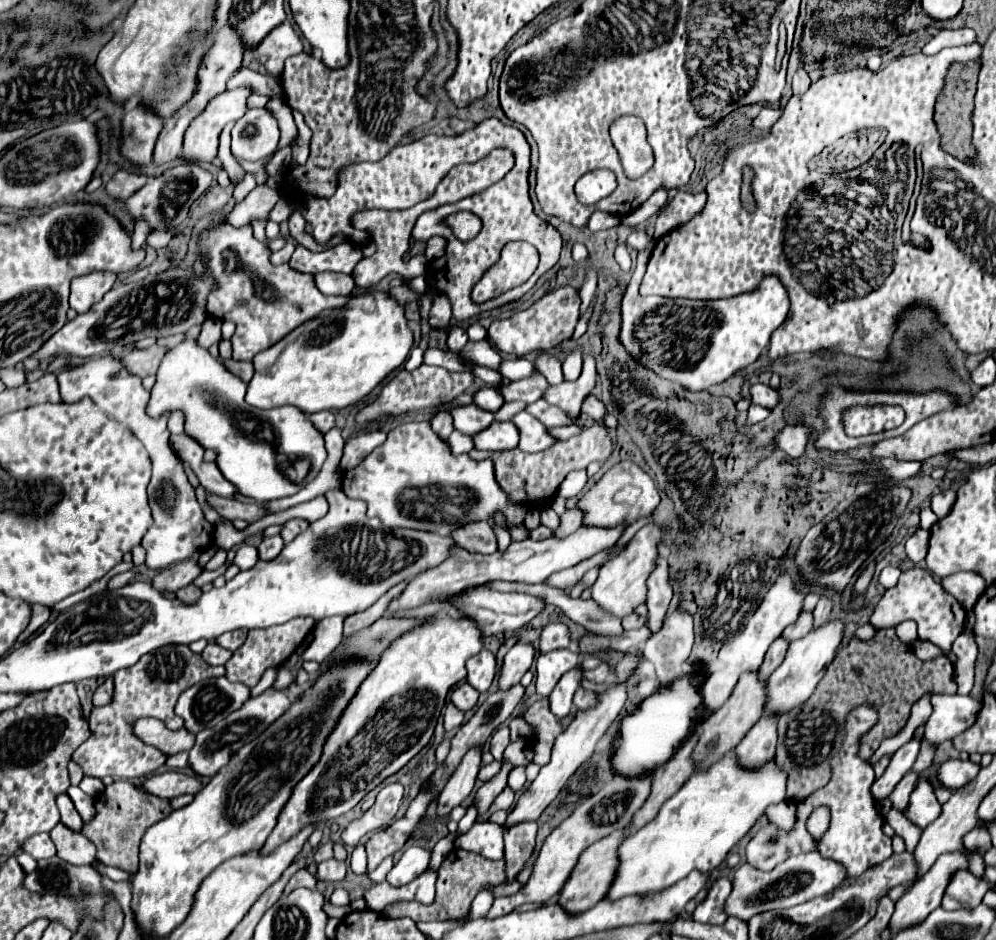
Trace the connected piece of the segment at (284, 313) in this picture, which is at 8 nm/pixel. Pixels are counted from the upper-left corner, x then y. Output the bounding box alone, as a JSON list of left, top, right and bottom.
[201,222,349,360]

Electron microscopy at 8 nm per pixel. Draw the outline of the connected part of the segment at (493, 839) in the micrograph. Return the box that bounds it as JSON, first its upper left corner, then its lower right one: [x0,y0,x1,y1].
[455,822,503,860]

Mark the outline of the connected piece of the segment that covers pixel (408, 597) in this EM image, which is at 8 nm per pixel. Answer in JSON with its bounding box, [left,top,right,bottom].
[389,524,627,612]

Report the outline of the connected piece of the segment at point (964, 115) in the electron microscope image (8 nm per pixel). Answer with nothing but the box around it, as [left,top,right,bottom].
[935,62,977,162]

